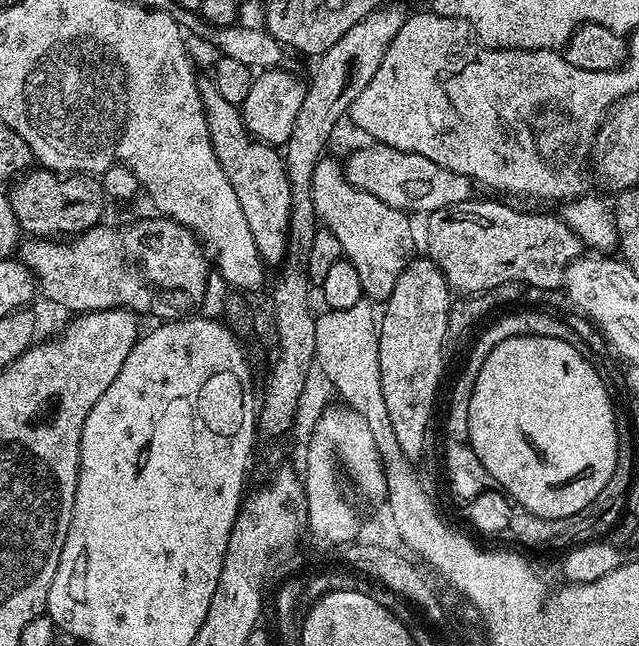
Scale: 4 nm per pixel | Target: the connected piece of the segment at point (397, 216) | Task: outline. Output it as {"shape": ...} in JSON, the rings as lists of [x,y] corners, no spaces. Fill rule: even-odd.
{"shape":[[[321,158],[312,171],[312,201],[319,220],[325,228],[329,228],[338,238],[344,251],[343,259],[348,260],[358,270],[358,278],[362,282],[364,296],[373,302],[387,302],[398,278],[414,259],[412,251],[416,248],[416,240],[412,237],[412,224],[405,213],[399,212],[394,206],[386,206],[386,202],[378,202],[374,194],[366,194],[348,183],[344,176],[341,161]]]}

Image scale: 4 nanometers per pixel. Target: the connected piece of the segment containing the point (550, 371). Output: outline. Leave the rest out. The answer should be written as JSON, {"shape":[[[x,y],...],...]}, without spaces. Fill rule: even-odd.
{"shape":[[[515,336],[506,338],[499,346],[494,346],[482,362],[482,370],[478,370],[478,382],[474,382],[474,390],[470,394],[470,406],[468,407],[468,431],[476,439],[478,458],[484,460],[485,466],[492,468],[493,475],[508,484],[508,489],[516,492],[517,505],[525,512],[533,512],[542,518],[566,518],[576,516],[585,511],[598,498],[602,486],[610,482],[610,474],[614,474],[616,465],[616,426],[618,417],[612,409],[612,400],[608,397],[608,388],[604,385],[602,377],[596,373],[596,368],[587,360],[584,352],[574,350],[570,342],[562,342],[558,338],[542,338],[541,336]]]}

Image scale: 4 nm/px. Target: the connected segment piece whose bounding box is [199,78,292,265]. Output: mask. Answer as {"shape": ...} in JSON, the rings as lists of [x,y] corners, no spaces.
{"shape":[[[201,79],[199,85],[214,154],[226,178],[230,178],[230,186],[234,186],[234,194],[238,194],[242,214],[246,214],[246,226],[250,226],[250,234],[254,234],[260,256],[265,263],[277,265],[287,255],[288,223],[292,205],[292,187],[283,155],[273,145],[264,144],[248,133],[241,109],[226,102],[226,98],[218,94],[211,79]]]}

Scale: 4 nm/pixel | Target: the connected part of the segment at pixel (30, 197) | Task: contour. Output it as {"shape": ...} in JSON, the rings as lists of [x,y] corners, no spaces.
{"shape":[[[33,167],[11,185],[7,193],[17,216],[21,233],[32,238],[71,238],[97,227],[104,216],[104,195],[101,181],[92,174],[61,174],[47,168]]]}

